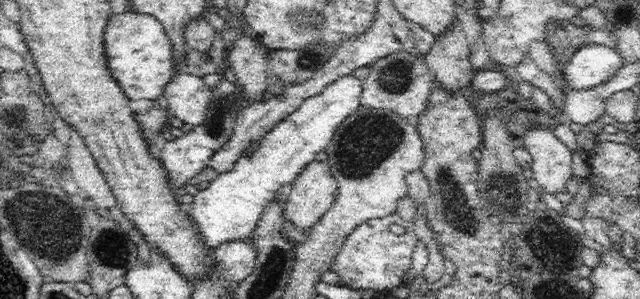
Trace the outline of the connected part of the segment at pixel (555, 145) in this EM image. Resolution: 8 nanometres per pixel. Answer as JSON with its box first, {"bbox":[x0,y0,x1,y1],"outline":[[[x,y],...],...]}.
{"bbox":[523,126,573,195],"outline":[[[537,126],[526,129],[523,136],[524,145],[530,151],[533,160],[529,173],[532,174],[533,181],[536,181],[550,195],[566,191],[566,182],[573,176],[573,151],[562,143],[552,131],[553,129]]]}

